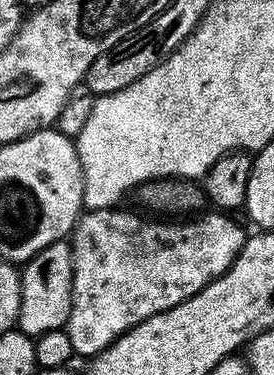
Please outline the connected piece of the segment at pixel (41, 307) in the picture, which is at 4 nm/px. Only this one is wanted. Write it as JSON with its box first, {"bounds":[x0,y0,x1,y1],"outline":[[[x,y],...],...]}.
{"bounds":[16,243,73,337],"outline":[[[68,243],[47,246],[39,254],[25,261],[19,272],[21,297],[16,327],[28,336],[38,337],[47,330],[59,330],[69,323],[73,297],[73,249]]]}

